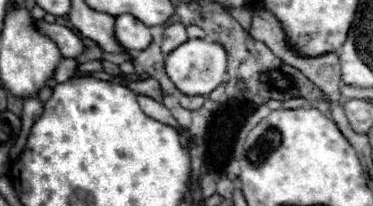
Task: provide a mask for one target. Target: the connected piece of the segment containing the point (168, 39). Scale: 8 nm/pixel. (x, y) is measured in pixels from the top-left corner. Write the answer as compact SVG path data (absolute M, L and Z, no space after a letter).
M172 23L164 29L164 41L162 41L162 53L168 55L172 53L176 47L180 47L182 43L188 41L186 35L186 27L182 23Z

